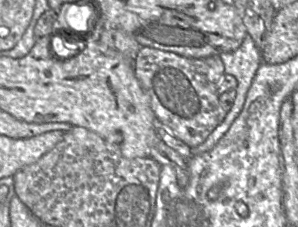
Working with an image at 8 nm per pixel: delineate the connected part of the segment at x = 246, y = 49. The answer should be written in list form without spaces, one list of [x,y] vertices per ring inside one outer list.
[[[248,35],[235,51],[222,53],[219,56],[224,64],[225,74],[234,76],[238,82],[236,98],[224,120],[211,132],[207,139],[202,144],[191,148],[192,156],[210,151],[229,130],[242,111],[248,90],[262,64],[261,51]]]

